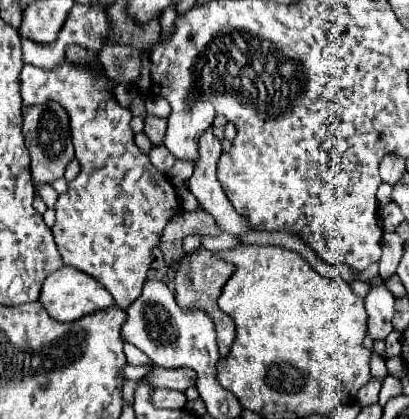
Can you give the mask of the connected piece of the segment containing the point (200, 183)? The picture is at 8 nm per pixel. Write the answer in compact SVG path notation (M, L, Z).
M207 129L207 131L201 135L201 139L199 139L199 157L197 157L197 161L195 161L195 171L193 171L191 179L187 181L187 185L189 185L189 191L197 197L201 209L207 211L207 213L211 213L211 215L217 219L219 227L225 227L227 233L245 235L245 233L251 233L251 231L255 231L255 229L249 227L247 219L243 219L243 217L233 209L233 205L229 203L229 199L225 197L225 193L223 193L223 189L221 189L221 185L219 185L219 181L217 181L217 161L219 161L219 157L221 157L221 153L223 153L223 151L221 151L221 143L213 137L211 129Z

